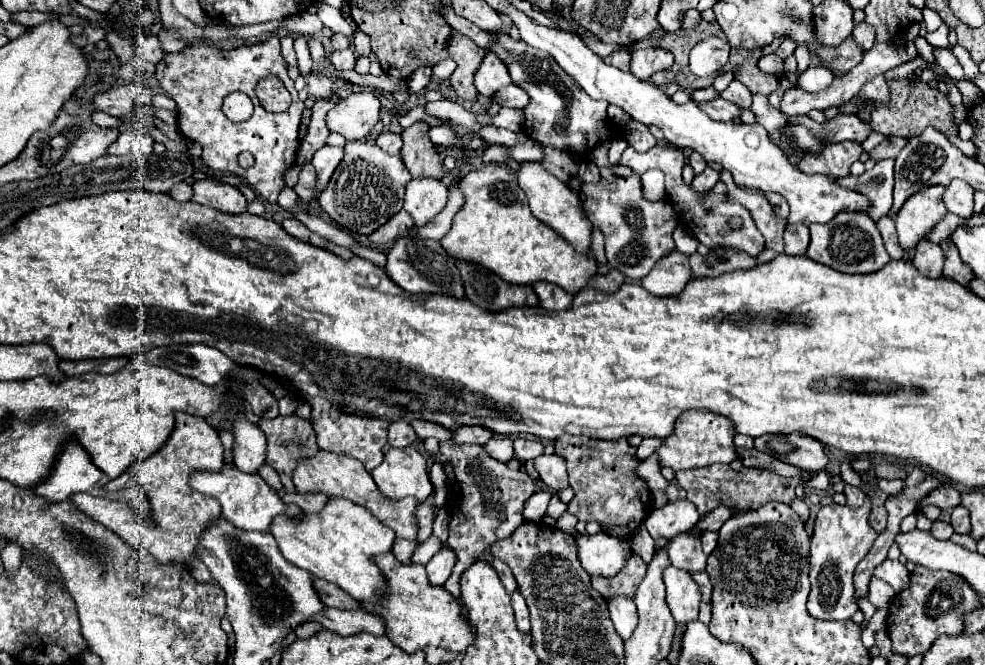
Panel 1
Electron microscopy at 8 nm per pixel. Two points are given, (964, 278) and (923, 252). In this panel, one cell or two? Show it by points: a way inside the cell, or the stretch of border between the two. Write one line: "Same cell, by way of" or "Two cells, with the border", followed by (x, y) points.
Two cells, with the border (940, 244), (942, 251), (944, 251), (944, 266), (942, 276)

